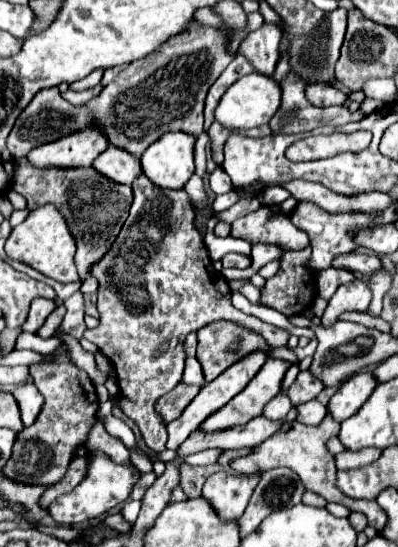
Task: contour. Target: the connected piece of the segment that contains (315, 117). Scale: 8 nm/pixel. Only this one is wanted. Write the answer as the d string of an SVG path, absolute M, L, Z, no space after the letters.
M294 71L288 73L288 77L282 79L282 105L280 109L276 111L276 115L272 117L270 121L270 129L274 135L278 133L302 133L302 131L312 131L316 127L324 127L324 125L330 125L330 127L342 127L346 123L352 123L352 121L360 121L364 117L364 113L358 109L358 111L350 111L348 107L344 105L330 106L330 107L314 107L312 103L308 103L306 95L304 95L304 89L306 89L308 83L304 83L304 79L300 79Z

